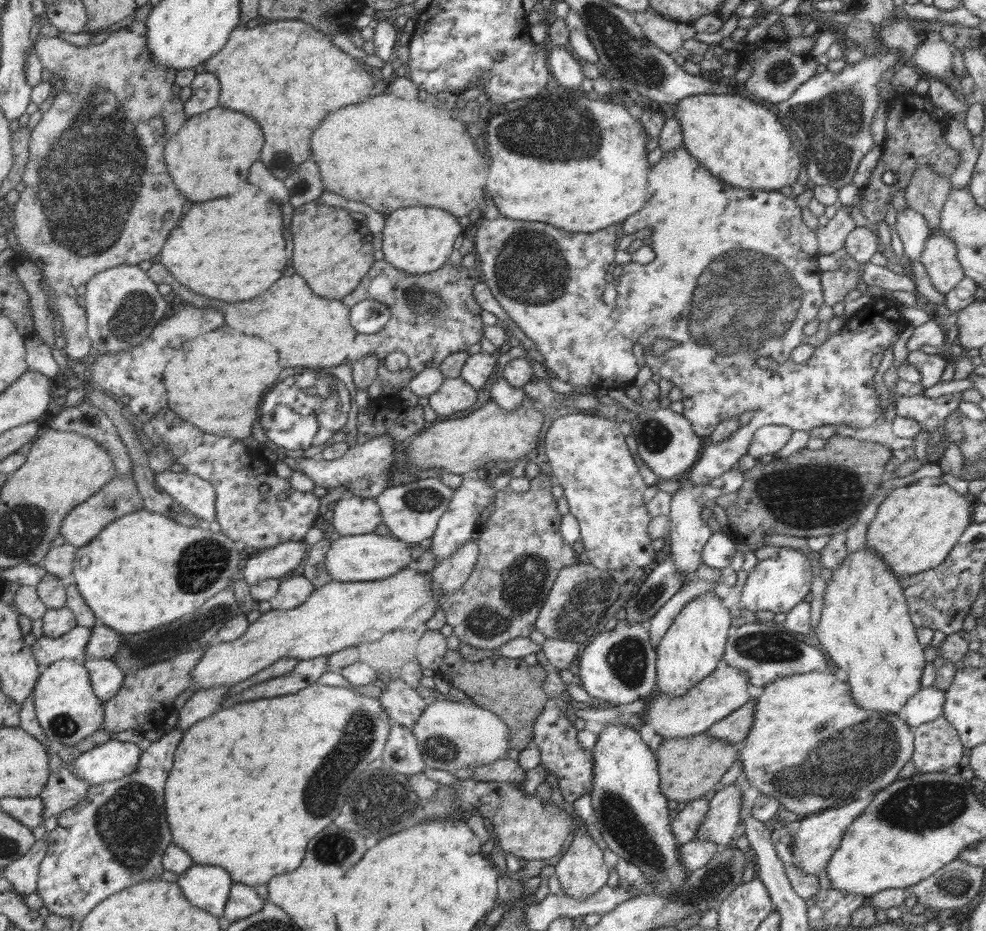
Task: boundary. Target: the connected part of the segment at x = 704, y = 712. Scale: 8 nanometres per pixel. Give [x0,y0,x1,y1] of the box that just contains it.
[643,658,750,739]

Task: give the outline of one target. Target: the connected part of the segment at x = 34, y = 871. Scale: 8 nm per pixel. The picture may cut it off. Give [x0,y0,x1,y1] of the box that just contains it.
[1,840,46,896]

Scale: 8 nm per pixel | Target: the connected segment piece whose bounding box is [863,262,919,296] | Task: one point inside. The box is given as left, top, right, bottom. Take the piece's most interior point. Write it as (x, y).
(874, 275)

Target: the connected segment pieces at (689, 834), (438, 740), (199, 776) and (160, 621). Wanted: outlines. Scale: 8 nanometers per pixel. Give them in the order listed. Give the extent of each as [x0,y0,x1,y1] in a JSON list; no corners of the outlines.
[[670,798,710,845],[410,701,512,773],[164,683,392,888],[71,508,248,634]]

